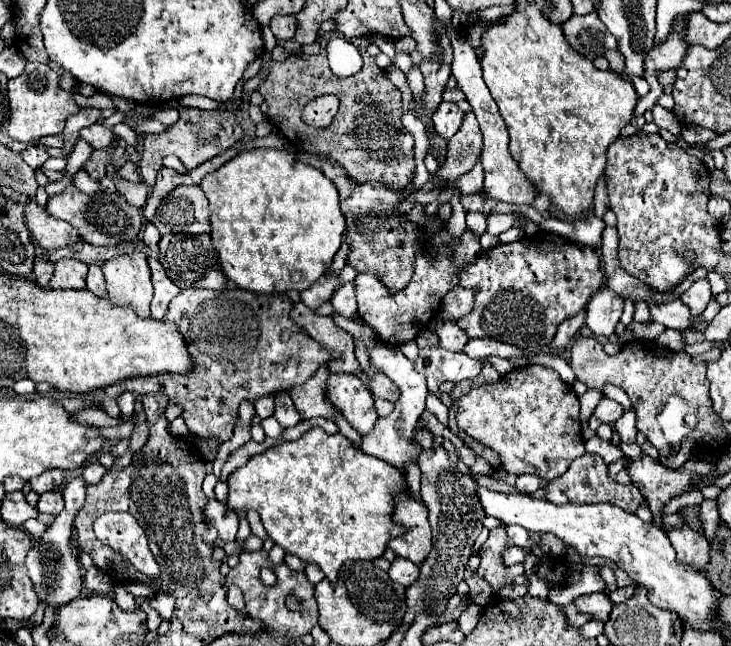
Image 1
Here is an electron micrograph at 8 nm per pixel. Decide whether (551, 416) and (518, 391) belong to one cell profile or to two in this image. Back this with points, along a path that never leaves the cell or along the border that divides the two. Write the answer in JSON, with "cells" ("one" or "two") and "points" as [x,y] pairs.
{"cells":"one","points":[[545,415],[530,417]]}

